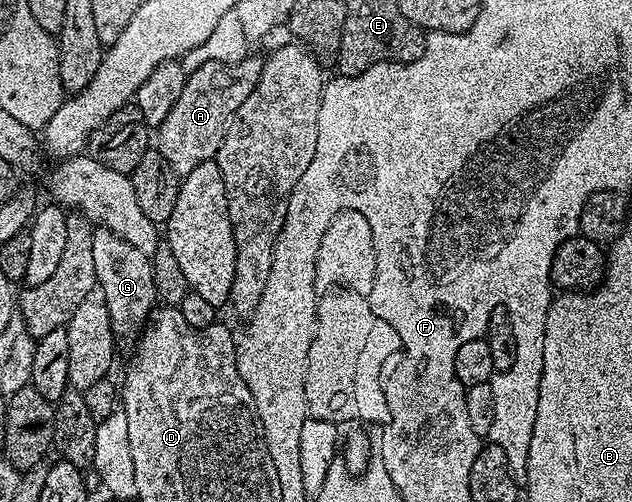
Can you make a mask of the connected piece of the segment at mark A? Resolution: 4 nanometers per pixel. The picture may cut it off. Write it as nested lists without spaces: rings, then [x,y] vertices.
[[[244,57],[237,63],[206,63],[201,69],[190,72],[185,81],[181,97],[169,110],[165,121],[157,128],[157,149],[176,175],[188,175],[201,161],[214,159],[225,141],[227,126],[241,109],[241,101],[253,93],[263,72],[264,60]]]

